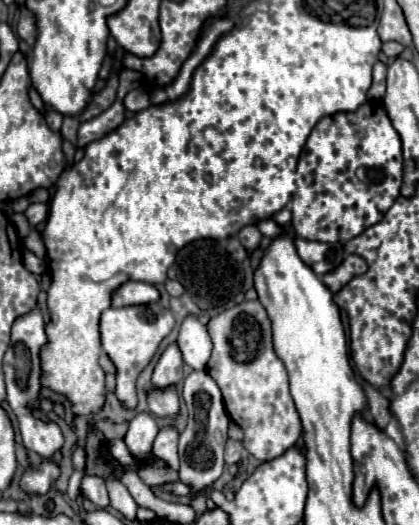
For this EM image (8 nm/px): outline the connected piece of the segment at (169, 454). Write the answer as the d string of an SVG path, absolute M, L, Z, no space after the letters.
M161 429L155 443L153 443L153 455L163 459L169 467L179 469L179 455L177 455L177 429Z

